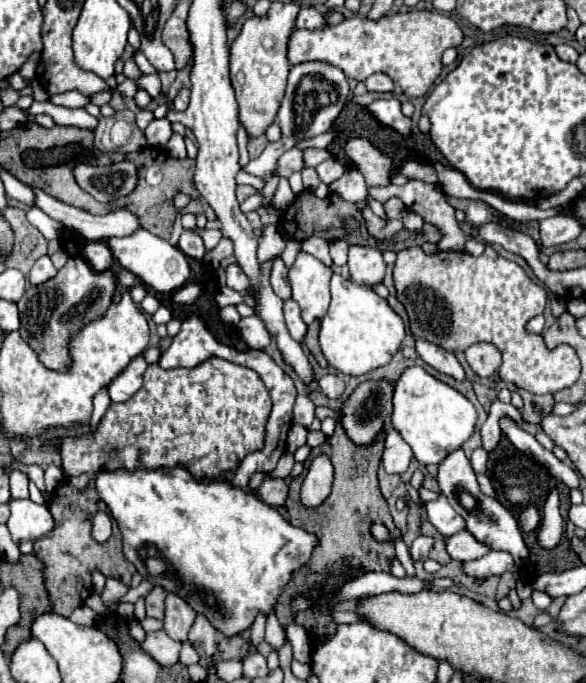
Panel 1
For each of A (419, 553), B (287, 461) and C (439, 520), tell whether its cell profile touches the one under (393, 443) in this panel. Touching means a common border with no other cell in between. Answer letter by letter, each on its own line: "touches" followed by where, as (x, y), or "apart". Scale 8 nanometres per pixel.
A: apart
B: apart
C: apart

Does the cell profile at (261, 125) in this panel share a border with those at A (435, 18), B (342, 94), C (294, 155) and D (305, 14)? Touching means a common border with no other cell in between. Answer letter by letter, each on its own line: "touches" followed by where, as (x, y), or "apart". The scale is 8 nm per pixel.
A: touches (287, 48)
B: touches (283, 94)
C: apart
D: touches (295, 17)

